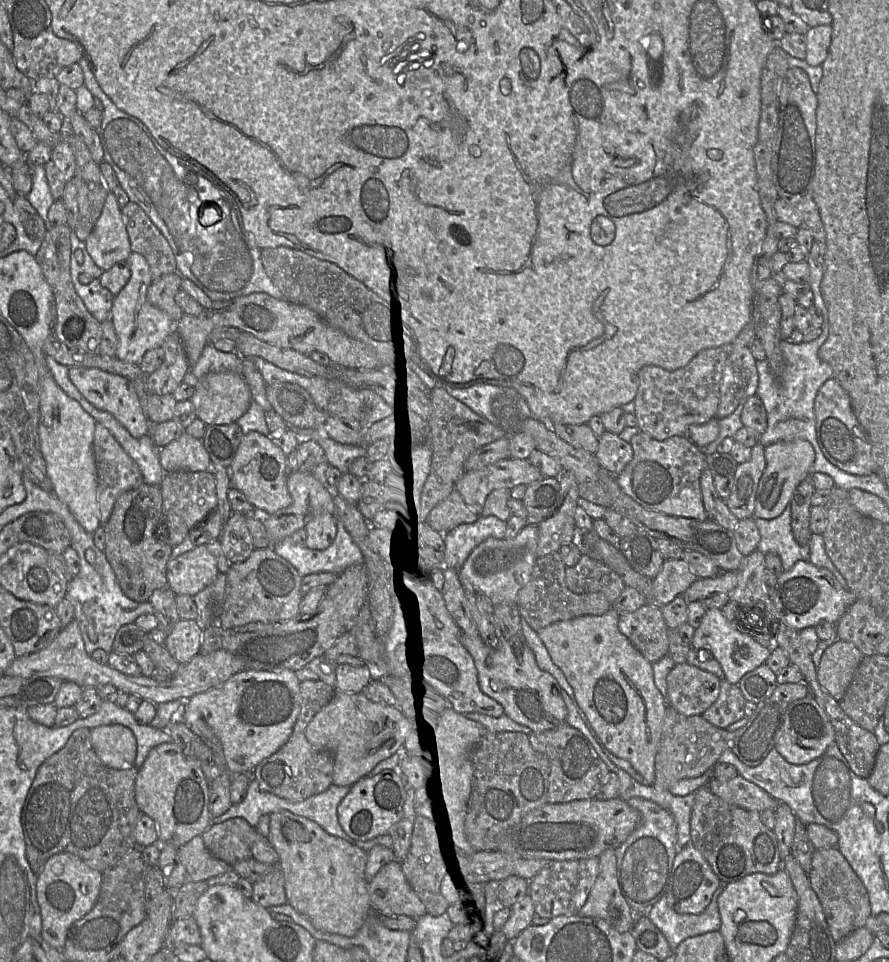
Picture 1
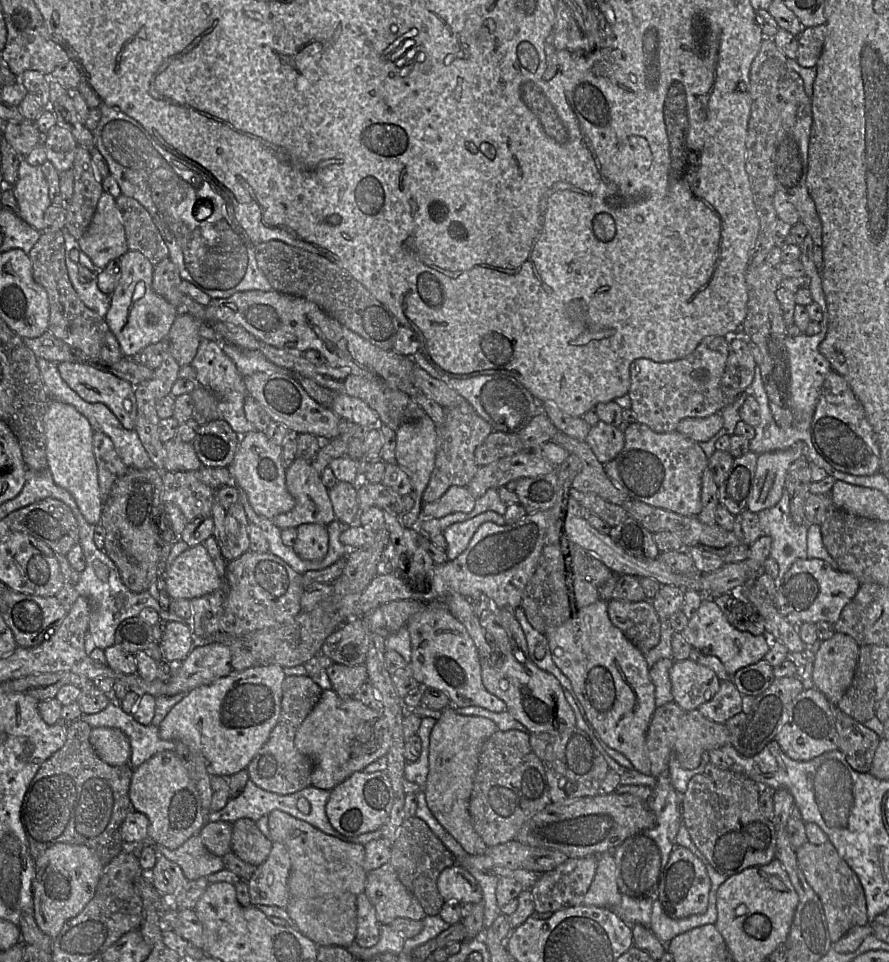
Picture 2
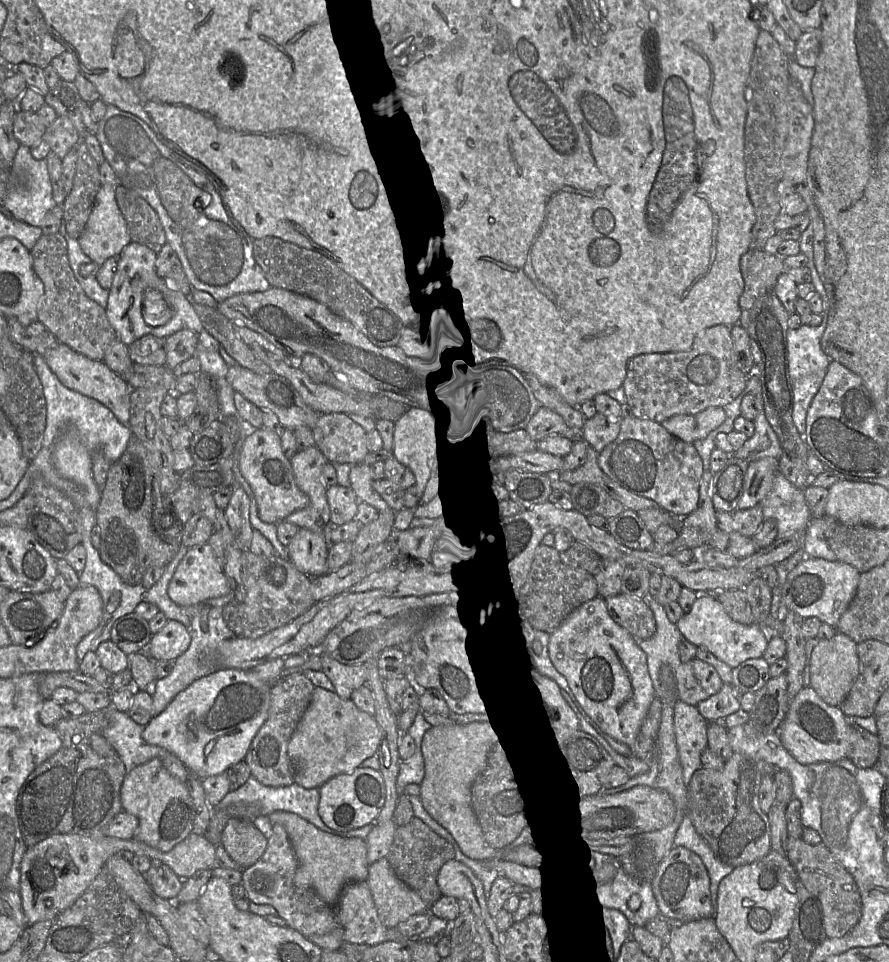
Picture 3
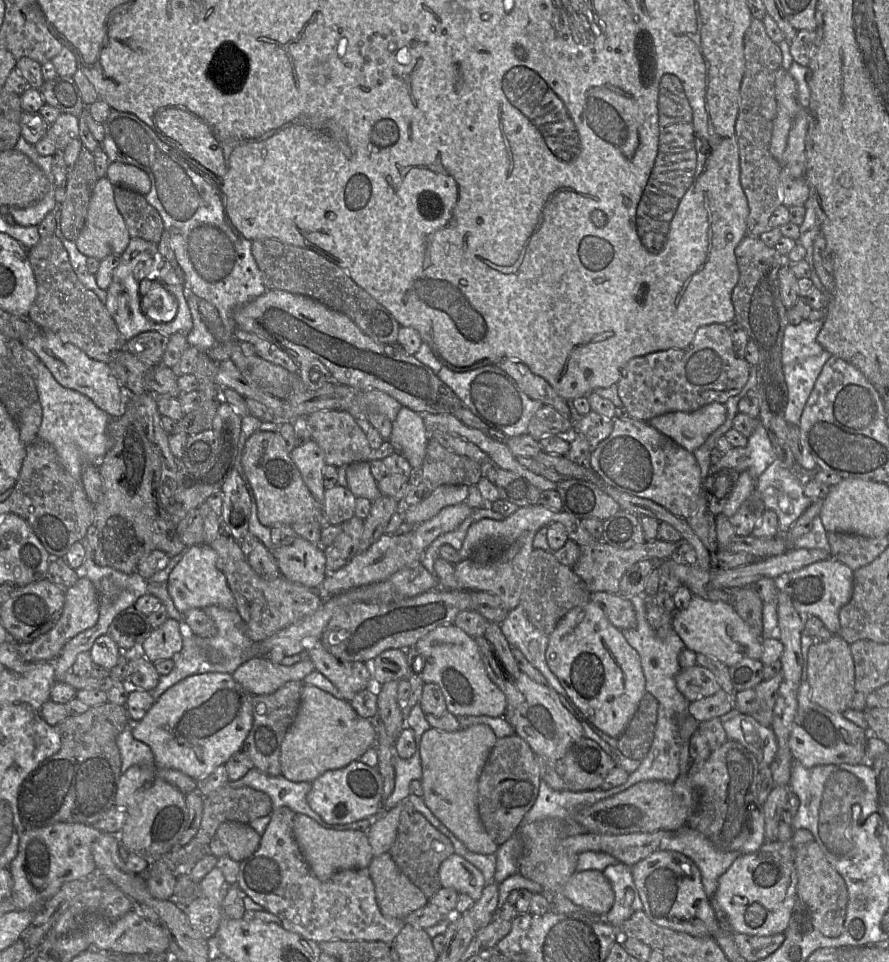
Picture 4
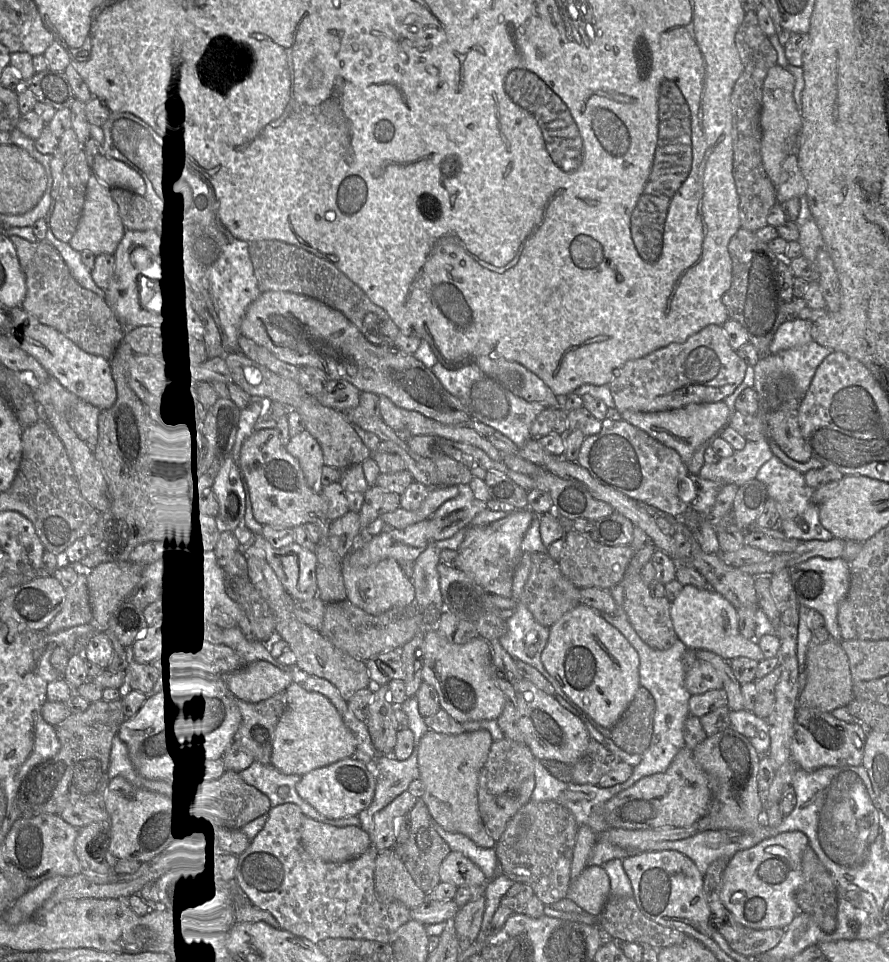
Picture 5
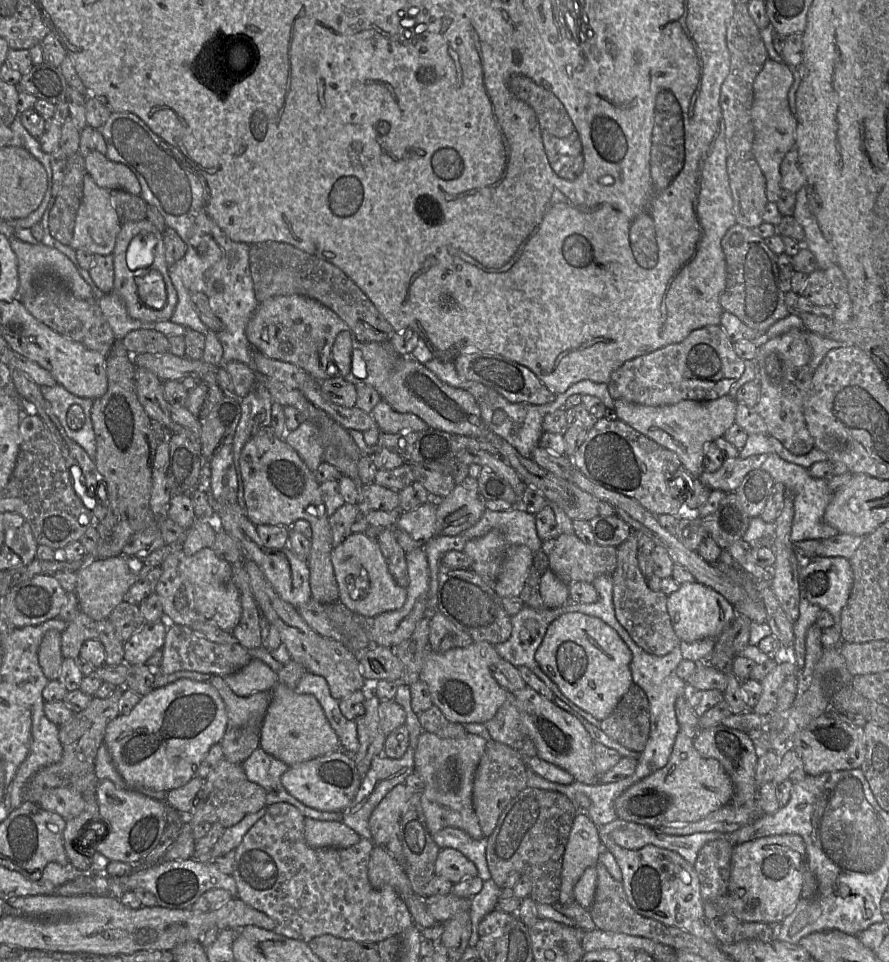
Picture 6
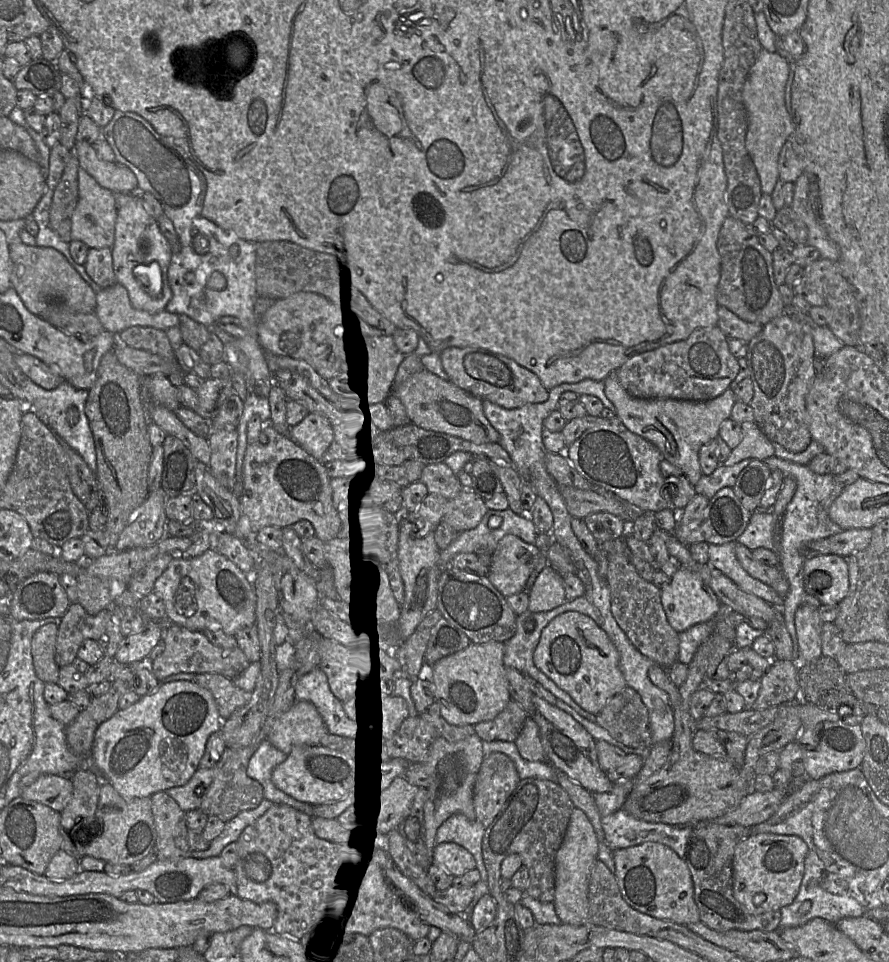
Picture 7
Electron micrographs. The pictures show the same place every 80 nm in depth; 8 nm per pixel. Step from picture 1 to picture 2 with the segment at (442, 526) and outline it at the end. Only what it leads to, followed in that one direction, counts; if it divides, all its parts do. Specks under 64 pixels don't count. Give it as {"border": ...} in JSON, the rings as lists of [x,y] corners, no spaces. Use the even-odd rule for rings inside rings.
{"border":[[[451,486],[439,499],[422,508],[422,520],[441,518],[455,512],[469,513],[475,502],[467,486]]]}

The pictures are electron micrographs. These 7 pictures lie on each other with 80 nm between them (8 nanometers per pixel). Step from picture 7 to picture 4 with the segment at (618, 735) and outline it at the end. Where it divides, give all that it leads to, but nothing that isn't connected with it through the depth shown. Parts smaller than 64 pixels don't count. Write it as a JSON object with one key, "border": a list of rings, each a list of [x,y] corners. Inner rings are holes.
{"border":[[[646,692],[623,733],[617,738],[617,748],[630,759],[642,761],[648,754],[658,719],[658,701]]]}

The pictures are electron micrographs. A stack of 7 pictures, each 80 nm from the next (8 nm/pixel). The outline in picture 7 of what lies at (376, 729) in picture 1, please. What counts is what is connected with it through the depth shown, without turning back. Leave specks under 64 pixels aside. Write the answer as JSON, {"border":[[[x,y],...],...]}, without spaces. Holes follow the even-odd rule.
{"border":[[[296,700],[273,724],[266,739],[278,750],[288,755],[298,746],[320,746],[321,739],[328,734],[327,727],[317,708],[308,701]]]}

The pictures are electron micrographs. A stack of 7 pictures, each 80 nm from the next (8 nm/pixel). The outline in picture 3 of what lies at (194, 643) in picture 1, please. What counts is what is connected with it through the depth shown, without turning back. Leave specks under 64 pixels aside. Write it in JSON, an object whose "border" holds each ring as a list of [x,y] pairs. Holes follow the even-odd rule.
{"border":[[[167,620],[165,626],[151,636],[148,646],[149,658],[155,661],[174,661],[189,647],[189,629],[176,620]]]}

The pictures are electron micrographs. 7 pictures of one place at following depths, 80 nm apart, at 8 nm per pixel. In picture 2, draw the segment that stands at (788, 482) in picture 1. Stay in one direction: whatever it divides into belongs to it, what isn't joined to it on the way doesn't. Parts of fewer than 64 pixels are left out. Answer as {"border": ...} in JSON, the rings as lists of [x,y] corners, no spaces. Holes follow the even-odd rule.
{"border":[[[799,441],[787,450],[763,453],[758,456],[747,510],[759,513],[779,502],[785,488],[787,472],[794,461],[805,455],[805,448],[806,444]]]}

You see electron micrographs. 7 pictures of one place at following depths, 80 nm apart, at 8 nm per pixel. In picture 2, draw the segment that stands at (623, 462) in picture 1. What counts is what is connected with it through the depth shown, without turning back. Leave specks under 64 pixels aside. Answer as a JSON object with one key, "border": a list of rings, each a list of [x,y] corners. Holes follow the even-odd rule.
{"border":[[[599,421],[590,428],[586,441],[598,460],[606,464],[614,459],[623,449],[625,434],[622,428]]]}

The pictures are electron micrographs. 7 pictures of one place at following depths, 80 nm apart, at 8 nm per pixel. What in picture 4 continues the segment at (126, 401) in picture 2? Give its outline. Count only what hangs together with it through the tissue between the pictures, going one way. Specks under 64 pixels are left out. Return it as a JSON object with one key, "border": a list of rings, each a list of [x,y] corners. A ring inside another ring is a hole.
{"border":[[[42,330],[35,337],[21,342],[38,356],[60,385],[89,397],[98,408],[111,417],[120,417],[124,414],[124,389],[127,388],[120,385],[109,364],[88,357],[78,347],[63,341],[48,330]]]}

